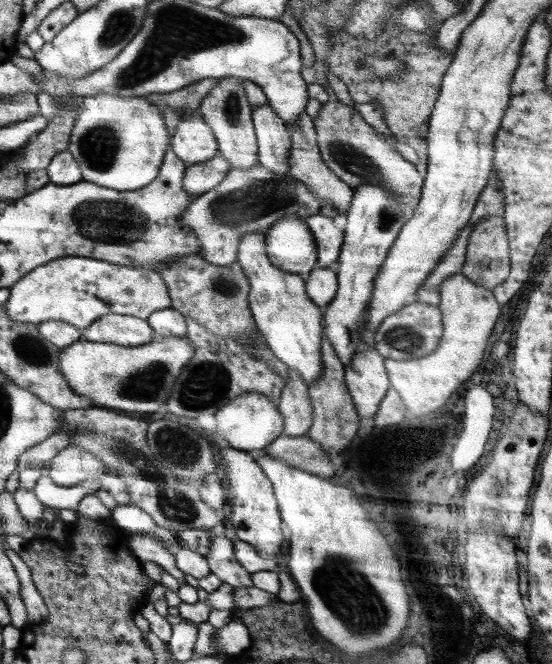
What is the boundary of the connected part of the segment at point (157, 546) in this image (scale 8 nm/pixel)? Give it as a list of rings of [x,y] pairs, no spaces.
[[[148,532],[138,533],[129,542],[127,548],[132,551],[141,564],[146,561],[155,562],[163,570],[168,572],[168,574],[174,576],[179,583],[187,582],[185,574],[176,566],[174,552],[166,548],[163,542],[161,540],[158,541],[153,534]]]

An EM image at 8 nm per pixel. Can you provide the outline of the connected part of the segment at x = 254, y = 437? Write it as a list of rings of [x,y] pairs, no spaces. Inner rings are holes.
[[[246,392],[233,398],[216,412],[214,418],[219,436],[228,440],[232,448],[241,451],[265,449],[283,430],[283,420],[278,408],[268,397],[258,392]]]

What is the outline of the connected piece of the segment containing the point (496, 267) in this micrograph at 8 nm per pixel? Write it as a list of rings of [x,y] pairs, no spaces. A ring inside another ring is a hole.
[[[485,216],[474,224],[466,245],[466,261],[462,273],[474,284],[493,290],[506,280],[510,272],[509,240],[507,237],[504,219],[501,216]]]

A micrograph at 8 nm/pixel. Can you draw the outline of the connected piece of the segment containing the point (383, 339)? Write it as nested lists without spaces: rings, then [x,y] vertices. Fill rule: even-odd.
[[[415,301],[388,316],[377,328],[375,349],[380,356],[392,360],[413,360],[428,356],[436,350],[443,335],[443,322],[437,306]]]

